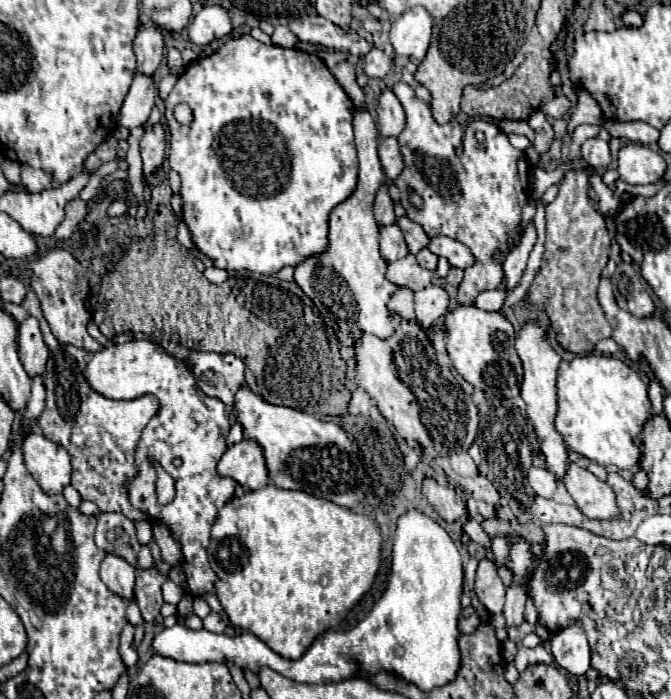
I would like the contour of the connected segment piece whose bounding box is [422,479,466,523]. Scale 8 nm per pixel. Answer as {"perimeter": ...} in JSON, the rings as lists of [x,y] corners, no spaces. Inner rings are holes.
{"perimeter":[[[426,479],[422,487],[424,487],[428,501],[432,503],[432,507],[440,513],[440,517],[444,521],[454,523],[456,519],[466,515],[466,503],[458,497],[458,493],[454,489],[442,487],[434,479]]]}

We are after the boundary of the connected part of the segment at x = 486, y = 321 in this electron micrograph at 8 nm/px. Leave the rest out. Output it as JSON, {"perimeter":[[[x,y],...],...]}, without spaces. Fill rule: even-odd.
{"perimeter":[[[460,305],[446,313],[444,323],[448,327],[448,355],[456,367],[456,371],[474,387],[486,391],[486,385],[492,383],[502,391],[504,397],[520,395],[522,385],[522,361],[516,353],[514,339],[516,331],[506,315],[500,311],[482,311],[474,305]]]}

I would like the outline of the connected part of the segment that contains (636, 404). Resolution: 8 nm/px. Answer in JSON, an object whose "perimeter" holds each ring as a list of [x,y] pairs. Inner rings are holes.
{"perimeter":[[[584,355],[574,357],[570,363],[564,363],[558,373],[558,415],[556,431],[562,435],[568,449],[578,455],[596,461],[598,465],[614,465],[618,469],[632,469],[640,459],[640,429],[650,417],[650,399],[648,385],[640,375],[616,357],[606,355]]]}

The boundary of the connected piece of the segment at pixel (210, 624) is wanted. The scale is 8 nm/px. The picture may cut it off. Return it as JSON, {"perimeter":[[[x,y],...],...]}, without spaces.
{"perimeter":[[[212,611],[212,613],[204,619],[203,627],[206,631],[212,631],[212,633],[224,633],[226,623],[222,623],[222,617]]]}

